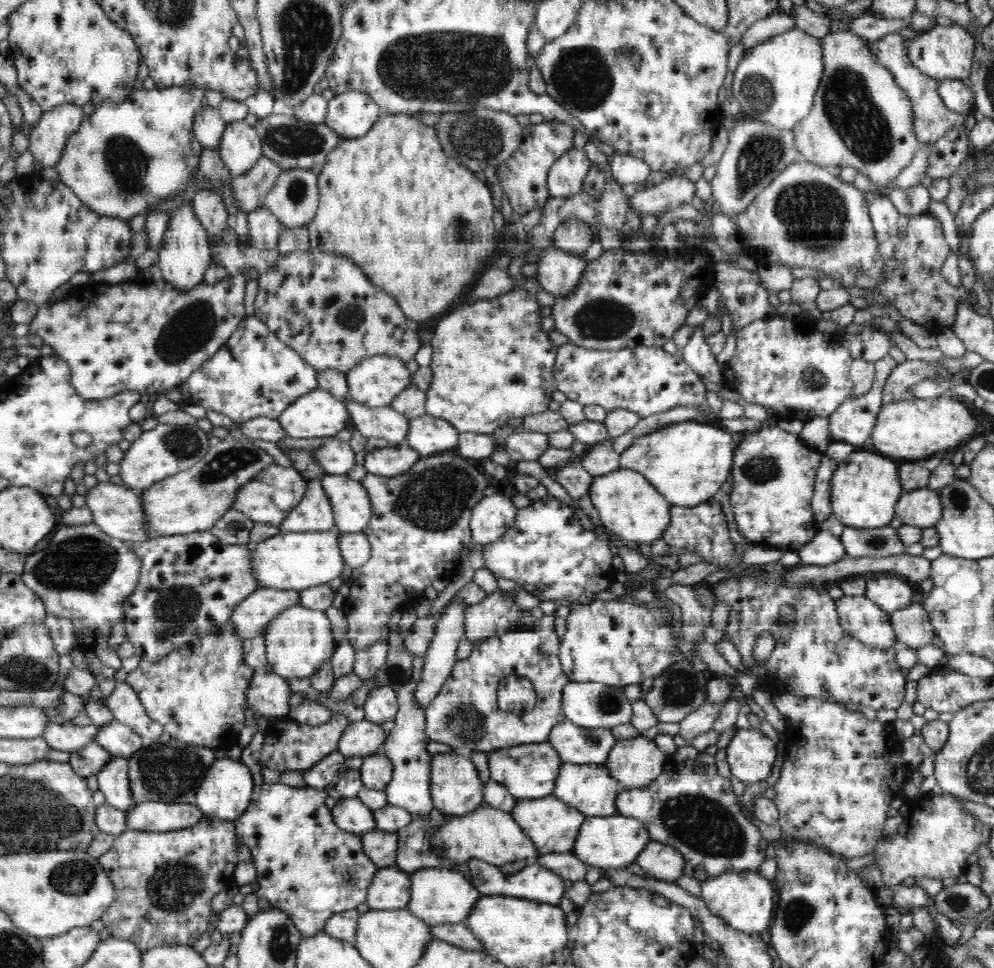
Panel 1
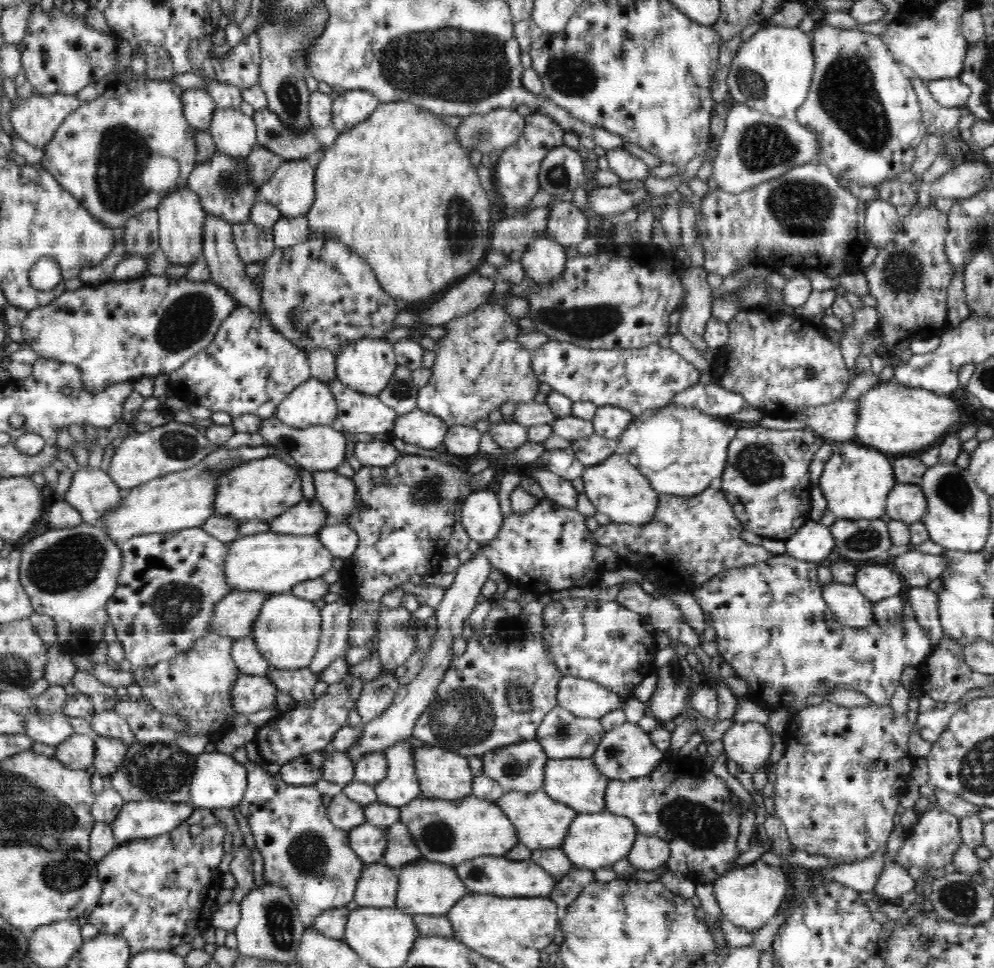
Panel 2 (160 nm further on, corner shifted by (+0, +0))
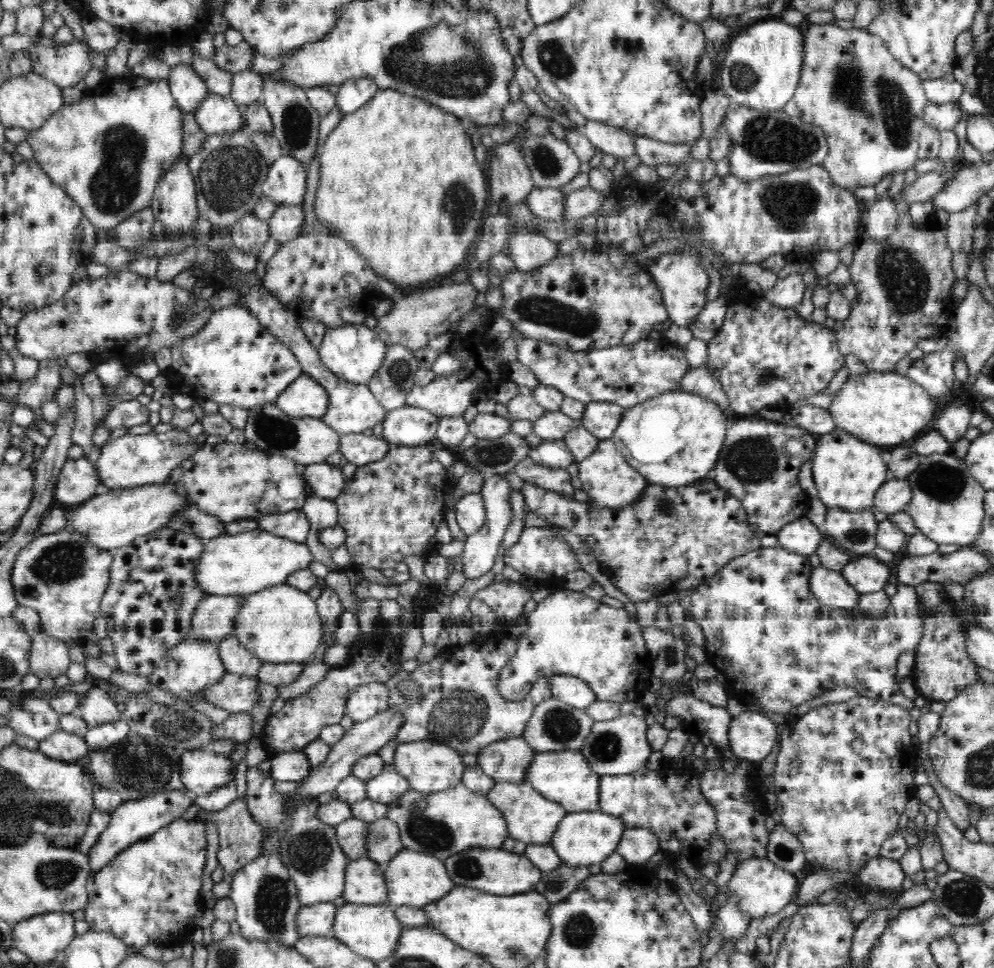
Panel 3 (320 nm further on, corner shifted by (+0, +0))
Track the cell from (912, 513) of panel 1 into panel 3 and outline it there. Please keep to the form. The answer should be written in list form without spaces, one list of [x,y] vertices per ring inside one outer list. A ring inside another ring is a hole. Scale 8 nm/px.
[[[906,479],[887,480],[875,494],[874,509],[888,515],[905,512],[912,498],[912,489]]]

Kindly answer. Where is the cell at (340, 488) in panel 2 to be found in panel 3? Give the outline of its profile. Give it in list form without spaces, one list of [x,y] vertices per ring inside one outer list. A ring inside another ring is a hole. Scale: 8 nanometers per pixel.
[[[327,462],[301,467],[304,483],[310,484],[314,495],[320,498],[338,499],[346,487],[347,479],[337,466]]]

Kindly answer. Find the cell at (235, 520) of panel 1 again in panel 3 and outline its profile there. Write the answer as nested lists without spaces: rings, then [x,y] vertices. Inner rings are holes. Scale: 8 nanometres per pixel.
[[[194,506],[184,507],[170,522],[165,524],[165,527],[186,536],[208,540],[225,534],[224,525],[225,523],[216,516],[202,512]]]

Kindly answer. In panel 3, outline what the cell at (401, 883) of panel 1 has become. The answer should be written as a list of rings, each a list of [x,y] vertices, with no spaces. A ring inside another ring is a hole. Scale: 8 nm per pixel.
[[[366,857],[350,859],[342,898],[352,904],[387,904],[386,863]]]

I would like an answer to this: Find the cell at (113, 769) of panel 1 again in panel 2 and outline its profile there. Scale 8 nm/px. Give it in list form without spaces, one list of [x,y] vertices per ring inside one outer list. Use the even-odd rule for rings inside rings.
[[[94,736],[96,754],[94,754],[94,768],[96,773],[101,775],[105,781],[118,772],[128,753],[129,746],[122,740],[104,736]]]

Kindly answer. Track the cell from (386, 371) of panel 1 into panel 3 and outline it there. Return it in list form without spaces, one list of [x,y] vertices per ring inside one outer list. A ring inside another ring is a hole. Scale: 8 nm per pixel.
[[[346,324],[346,326],[338,326],[338,328],[327,328],[324,340],[317,348],[317,353],[326,368],[329,368],[336,376],[351,383],[367,386],[370,378],[378,372],[387,346],[388,343],[380,340],[374,330],[365,325]]]

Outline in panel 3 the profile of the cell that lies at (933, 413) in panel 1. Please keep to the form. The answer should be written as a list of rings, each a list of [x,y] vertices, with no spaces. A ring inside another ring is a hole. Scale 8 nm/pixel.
[[[868,371],[860,376],[850,375],[835,393],[828,409],[836,426],[870,444],[894,446],[904,440],[916,439],[920,432],[934,422],[936,404],[921,386],[906,374]]]

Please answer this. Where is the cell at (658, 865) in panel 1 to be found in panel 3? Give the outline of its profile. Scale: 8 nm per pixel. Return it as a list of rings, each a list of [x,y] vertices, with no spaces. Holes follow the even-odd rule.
[[[627,828],[622,833],[615,852],[618,852],[628,865],[650,865],[650,858],[660,851],[658,837],[647,828]]]

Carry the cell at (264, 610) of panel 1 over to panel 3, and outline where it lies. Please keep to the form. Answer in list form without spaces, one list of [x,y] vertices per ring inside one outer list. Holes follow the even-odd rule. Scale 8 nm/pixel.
[[[206,595],[192,615],[187,639],[221,641],[230,636],[234,617],[244,599],[245,595]]]

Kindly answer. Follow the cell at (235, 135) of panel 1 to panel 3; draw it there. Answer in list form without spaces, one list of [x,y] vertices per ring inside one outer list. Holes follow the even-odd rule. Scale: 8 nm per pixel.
[[[209,93],[193,113],[200,128],[208,135],[243,132],[245,128],[243,113],[238,111],[238,105],[231,97]]]

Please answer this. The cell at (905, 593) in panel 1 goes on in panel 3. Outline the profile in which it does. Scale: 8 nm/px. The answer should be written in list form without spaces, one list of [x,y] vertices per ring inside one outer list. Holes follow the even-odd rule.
[[[874,555],[871,556],[858,556],[858,558],[852,559],[849,563],[846,563],[846,566],[843,566],[843,569],[841,570],[842,576],[857,590],[858,593],[862,593],[862,594],[870,594],[871,592],[876,592],[877,590],[882,590],[885,586],[885,584],[888,582],[888,578],[890,578],[890,571],[891,574],[892,571],[892,566],[888,563],[884,563],[882,561],[879,561]]]

